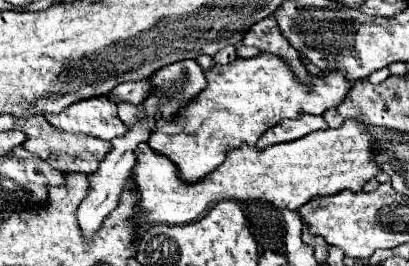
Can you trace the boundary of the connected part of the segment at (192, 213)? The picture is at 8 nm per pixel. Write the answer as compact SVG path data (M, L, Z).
M354 120L344 122L340 128L328 128L312 132L304 138L274 144L264 150L254 146L242 146L228 150L224 164L210 172L196 184L180 182L176 164L166 156L156 154L148 144L140 144L136 150L134 180L138 184L140 210L138 222L162 222L162 224L190 224L198 220L208 208L220 200L266 200L278 208L296 210L310 198L338 194L342 190L360 192L362 186L378 174L378 166L372 160L372 136L384 136L388 130L360 124Z

